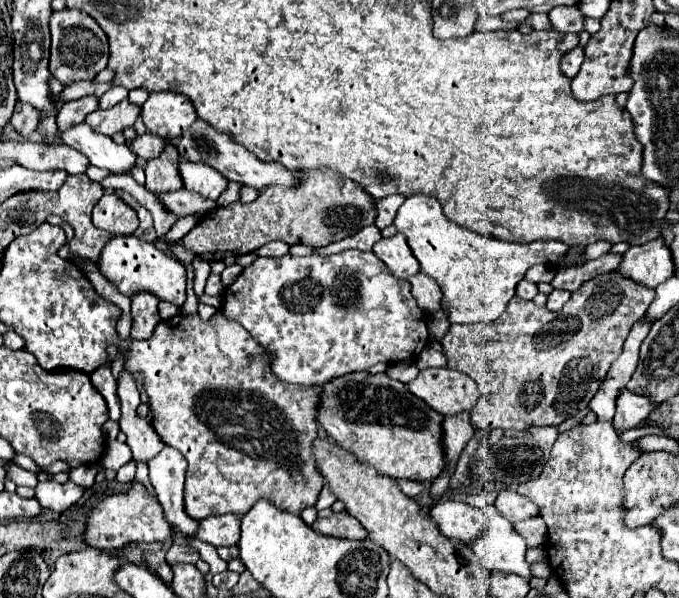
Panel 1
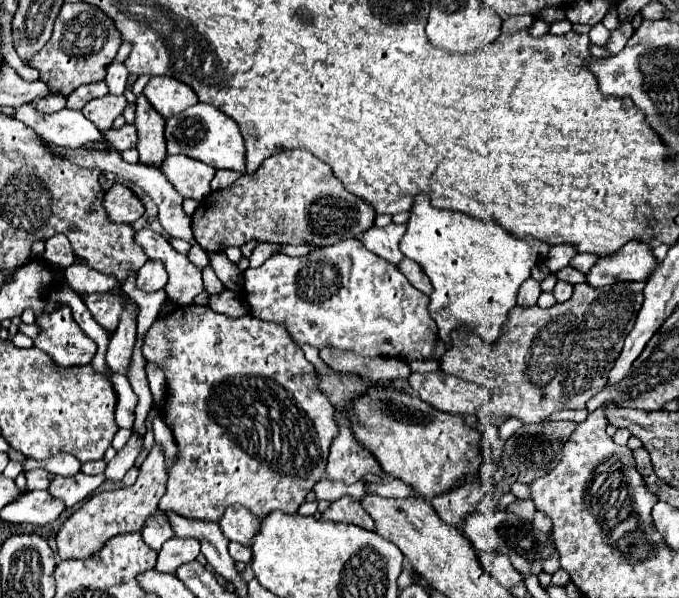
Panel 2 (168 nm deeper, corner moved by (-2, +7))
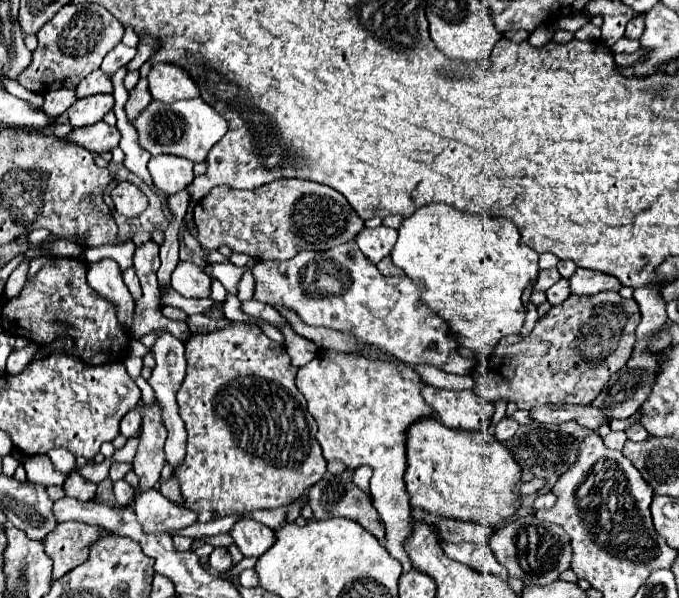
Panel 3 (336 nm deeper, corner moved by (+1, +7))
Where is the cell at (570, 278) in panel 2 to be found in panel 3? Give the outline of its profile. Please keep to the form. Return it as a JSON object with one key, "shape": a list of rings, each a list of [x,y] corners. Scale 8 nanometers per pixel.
{"shape":[[[556,267],[544,269],[544,271],[540,271],[536,283],[532,285],[532,291],[546,291],[546,289],[550,289],[558,279],[560,279],[560,273],[558,273]]]}

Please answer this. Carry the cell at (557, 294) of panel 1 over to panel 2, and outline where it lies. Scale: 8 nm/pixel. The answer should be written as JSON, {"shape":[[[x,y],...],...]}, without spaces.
{"shape":[[[557,281],[555,289],[553,289],[553,295],[557,301],[567,301],[573,293],[573,285],[571,283],[565,283],[565,281]]]}

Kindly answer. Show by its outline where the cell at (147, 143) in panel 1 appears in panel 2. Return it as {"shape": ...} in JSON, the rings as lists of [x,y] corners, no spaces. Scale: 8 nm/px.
{"shape":[[[125,125],[121,129],[109,129],[103,131],[103,137],[109,141],[109,145],[117,151],[125,151],[125,149],[133,149],[137,147],[137,129],[135,125]]]}

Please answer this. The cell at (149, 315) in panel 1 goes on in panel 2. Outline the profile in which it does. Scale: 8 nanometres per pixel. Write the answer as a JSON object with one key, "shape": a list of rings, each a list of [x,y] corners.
{"shape":[[[147,261],[137,273],[137,289],[147,293],[163,289],[165,281],[167,281],[167,273],[159,261]]]}

